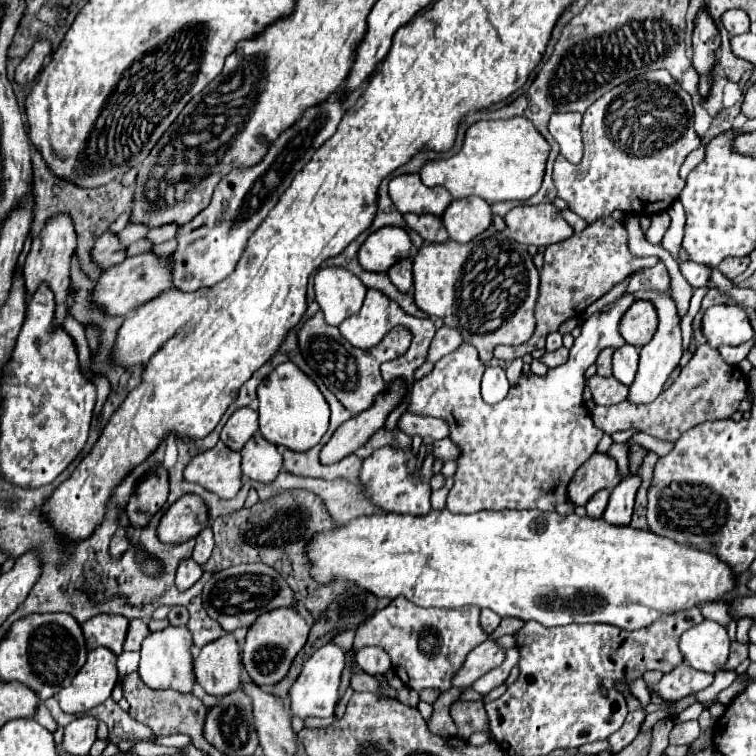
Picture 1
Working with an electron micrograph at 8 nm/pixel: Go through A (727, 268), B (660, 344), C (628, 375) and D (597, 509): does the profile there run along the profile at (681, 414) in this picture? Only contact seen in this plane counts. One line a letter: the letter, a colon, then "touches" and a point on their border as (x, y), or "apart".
A: apart
B: touches (644, 403)
C: apart
D: apart

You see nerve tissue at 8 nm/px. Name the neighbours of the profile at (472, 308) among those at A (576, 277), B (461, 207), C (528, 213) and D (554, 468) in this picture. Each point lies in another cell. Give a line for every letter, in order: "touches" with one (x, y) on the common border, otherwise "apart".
A: touches (534, 318)
B: touches (469, 240)
C: touches (514, 239)
D: touches (477, 352)

